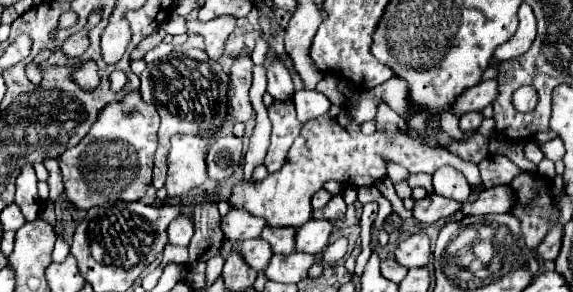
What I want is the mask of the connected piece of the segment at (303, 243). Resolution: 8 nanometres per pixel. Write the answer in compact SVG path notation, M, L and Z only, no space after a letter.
M310 218L304 226L296 230L296 250L308 254L320 254L330 242L332 224L328 220Z

